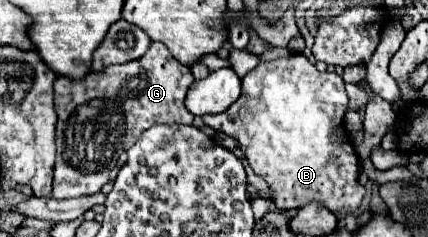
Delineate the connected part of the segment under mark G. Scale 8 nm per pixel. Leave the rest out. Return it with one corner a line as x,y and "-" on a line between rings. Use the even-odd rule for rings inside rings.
152,42
148,52
140,58
140,60
132,60
128,64
118,64
118,66
108,66
104,68
102,72
92,72
88,76
84,76
82,80
70,80
66,76
58,76
56,82
54,82
54,110
58,114
58,122
56,122
56,166
54,166
54,182
52,182
52,198
76,198
76,196
84,196
84,194
96,194
102,190
102,186
110,180
114,180
120,172
120,168
124,166
124,162
128,162
128,156
126,156
126,150
132,148
138,140
138,136
148,130
150,126
154,124
192,124
194,116
186,110
184,106
184,98
186,98
186,92
190,88
190,84
194,82
194,76
192,76
192,70
184,64
180,64
178,60
172,58
172,54
168,52
168,48
160,42

